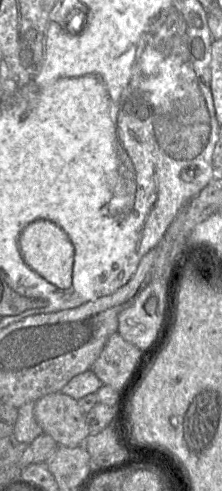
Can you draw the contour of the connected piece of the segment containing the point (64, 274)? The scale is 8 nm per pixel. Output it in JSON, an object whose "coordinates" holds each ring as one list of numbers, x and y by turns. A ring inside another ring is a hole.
{"coordinates":[[43,219,31,222,22,230,18,246,21,256,29,268,59,289,71,287,74,246,67,233,59,225]]}

